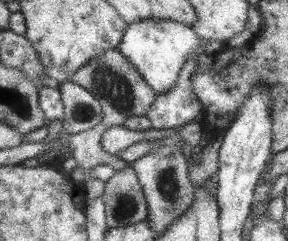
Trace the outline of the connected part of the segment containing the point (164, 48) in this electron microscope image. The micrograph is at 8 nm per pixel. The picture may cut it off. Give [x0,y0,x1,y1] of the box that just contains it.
[116,19,227,94]

